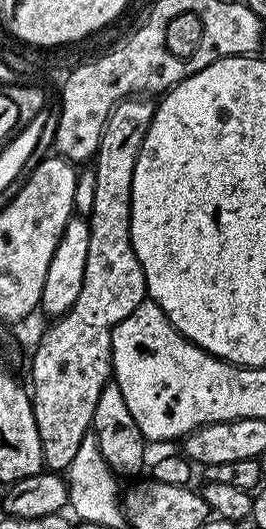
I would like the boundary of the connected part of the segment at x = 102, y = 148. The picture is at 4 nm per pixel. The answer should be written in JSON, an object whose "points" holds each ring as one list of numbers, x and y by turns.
{"points":[[135,95,127,97,110,110,110,118,102,132,98,152,92,158,96,173,96,191,92,211,88,216,90,234,88,263,84,263,84,283,80,287,80,295,76,295,76,303,72,303,68,312,47,328,39,345,32,352,34,362,30,365,29,384,32,386,36,427,40,431,40,447,44,451,45,468,50,471,65,471,75,458,86,433,91,432,100,391,104,391,104,387,112,381,110,356,114,326,128,319,128,315,132,315,132,311,136,311,136,307,140,307,140,303,148,297,146,276,132,247,132,175,136,171,136,159,140,155,144,135,148,135,155,108,153,100]]}

